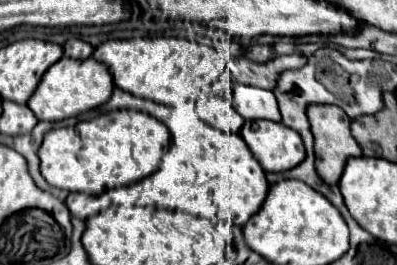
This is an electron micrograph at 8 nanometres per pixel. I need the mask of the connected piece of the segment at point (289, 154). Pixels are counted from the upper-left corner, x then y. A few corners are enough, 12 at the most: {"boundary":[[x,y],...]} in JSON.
{"boundary":[[246,120],[240,134],[266,172],[306,156],[280,122]]}

